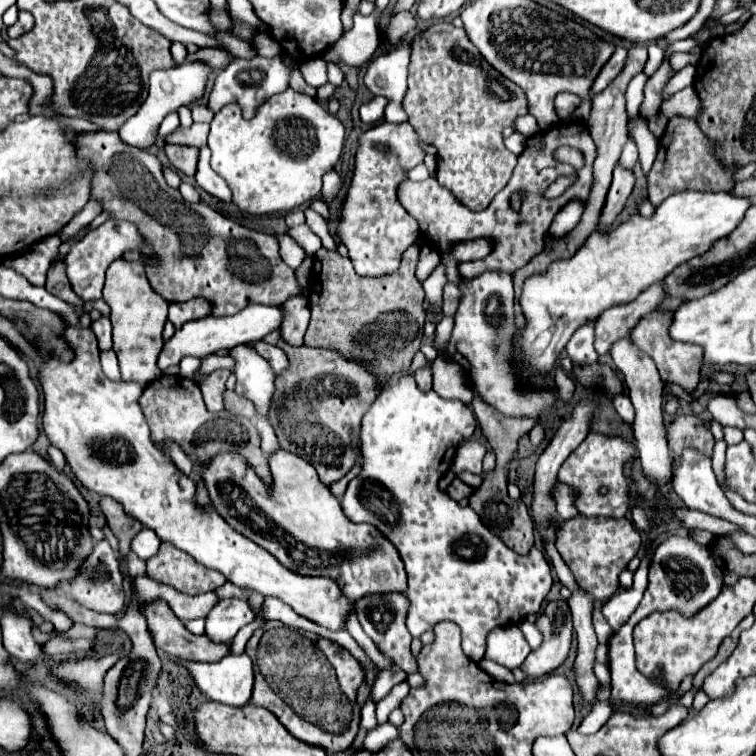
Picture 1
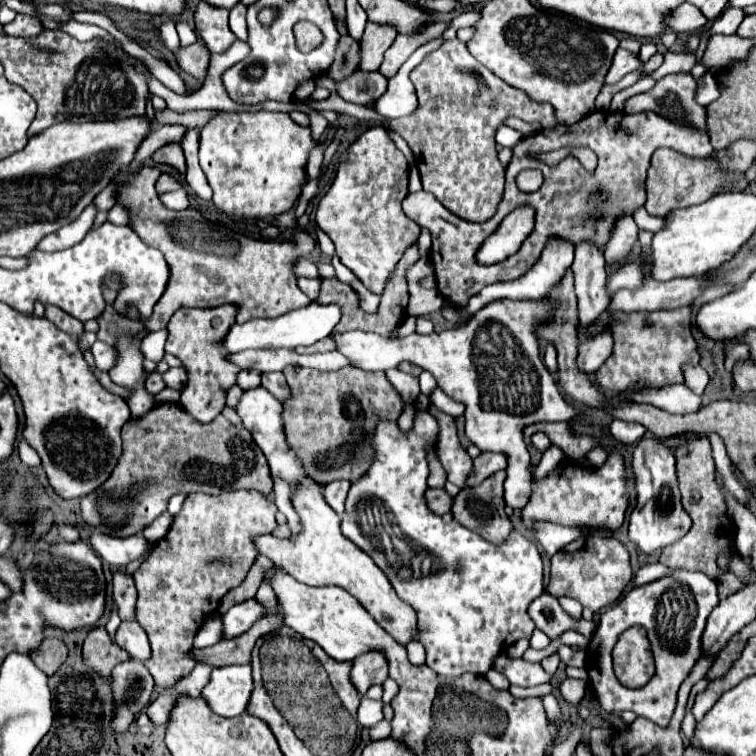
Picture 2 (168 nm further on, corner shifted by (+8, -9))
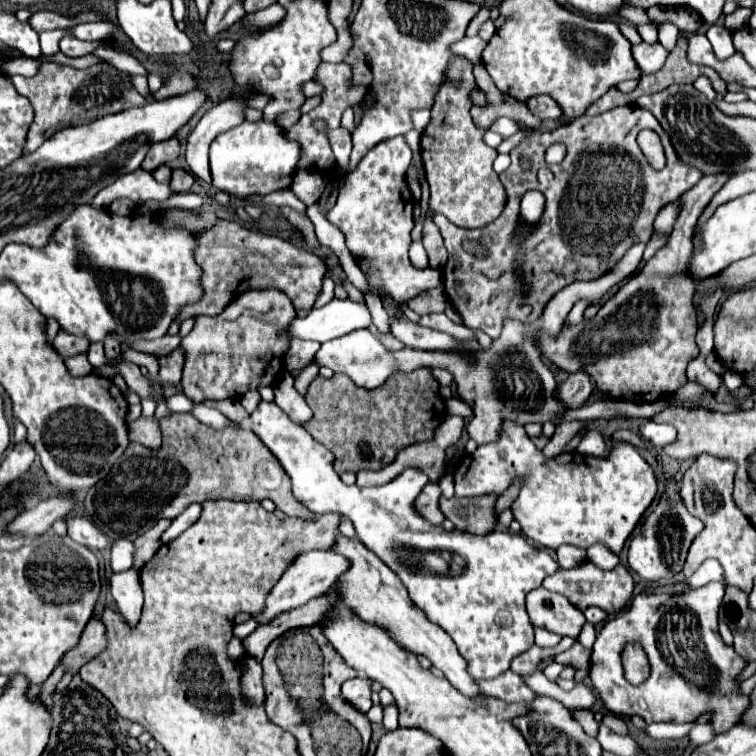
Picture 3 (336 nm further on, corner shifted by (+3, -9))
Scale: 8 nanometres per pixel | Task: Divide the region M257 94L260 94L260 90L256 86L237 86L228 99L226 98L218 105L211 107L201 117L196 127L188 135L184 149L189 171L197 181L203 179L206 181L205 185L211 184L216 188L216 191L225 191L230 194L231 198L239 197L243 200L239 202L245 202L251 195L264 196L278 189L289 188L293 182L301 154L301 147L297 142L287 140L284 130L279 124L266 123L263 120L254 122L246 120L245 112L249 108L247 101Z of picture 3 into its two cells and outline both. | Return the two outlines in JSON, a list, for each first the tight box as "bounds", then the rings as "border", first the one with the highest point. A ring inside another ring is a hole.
[{"bounds":[184,86,260,186],"border":[[[237,86],[228,99],[226,98],[221,101],[221,103],[218,103],[218,105],[208,109],[207,113],[201,117],[196,127],[192,130],[192,132],[190,132],[186,141],[184,154],[189,171],[192,172],[192,175],[195,179],[197,179],[197,181],[199,181],[199,179],[203,179],[203,181],[206,181],[205,185],[208,186],[212,184],[208,158],[211,142],[220,133],[226,133],[229,129],[236,128],[238,125],[241,125],[244,121],[246,121],[245,112],[247,112],[249,108],[247,101],[251,99],[252,96],[256,96],[257,94],[260,94],[260,90],[258,90],[256,86]]]},{"bounds":[208,120,301,202],"border":[[[258,120],[254,122],[244,121],[236,128],[229,129],[226,133],[220,133],[211,142],[208,152],[210,163],[212,186],[216,191],[227,192],[231,198],[239,197],[245,202],[248,196],[264,196],[278,189],[287,189],[293,182],[296,166],[300,159],[301,147],[297,142],[289,141],[284,135],[284,130],[279,124]]]}]

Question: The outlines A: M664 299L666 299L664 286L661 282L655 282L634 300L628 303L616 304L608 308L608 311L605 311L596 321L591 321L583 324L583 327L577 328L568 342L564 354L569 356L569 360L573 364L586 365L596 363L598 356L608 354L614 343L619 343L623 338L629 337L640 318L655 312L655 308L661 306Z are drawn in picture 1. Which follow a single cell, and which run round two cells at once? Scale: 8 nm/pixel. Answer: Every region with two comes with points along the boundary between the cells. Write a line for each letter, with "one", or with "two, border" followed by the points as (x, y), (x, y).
A: two, border (595, 321), (593, 347), (598, 355)

